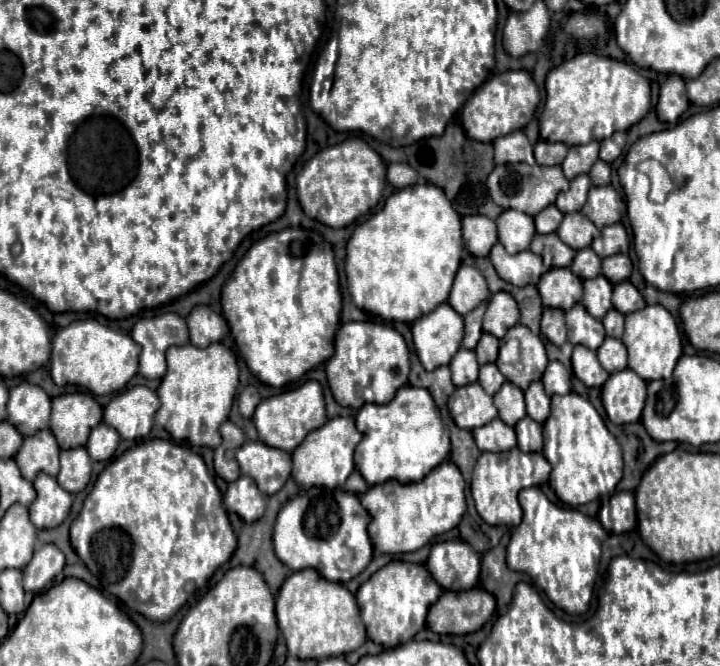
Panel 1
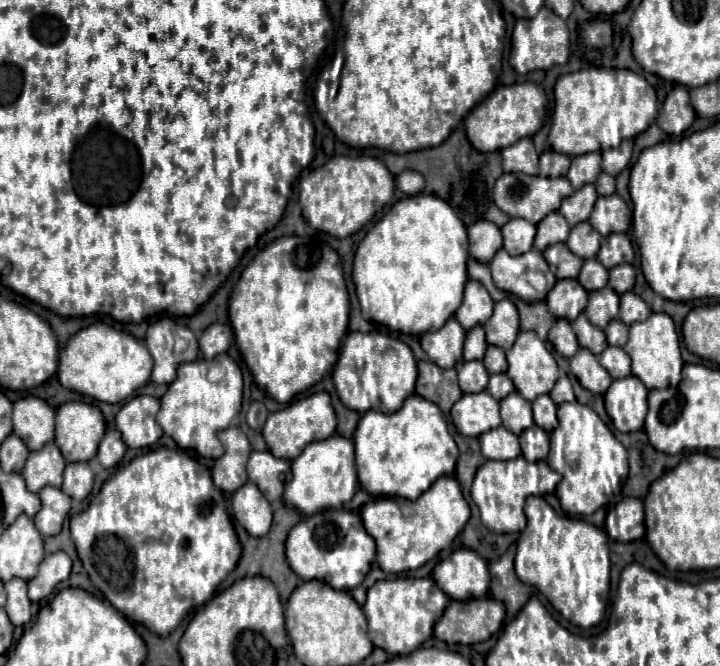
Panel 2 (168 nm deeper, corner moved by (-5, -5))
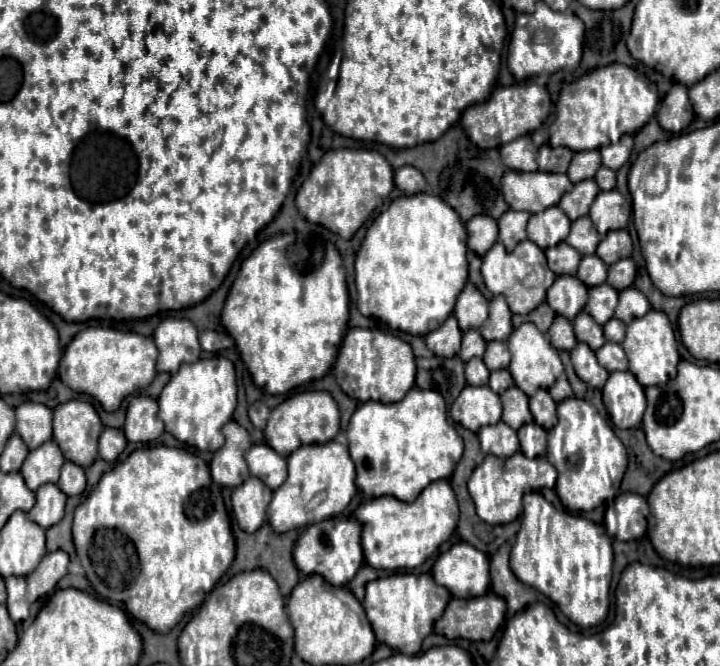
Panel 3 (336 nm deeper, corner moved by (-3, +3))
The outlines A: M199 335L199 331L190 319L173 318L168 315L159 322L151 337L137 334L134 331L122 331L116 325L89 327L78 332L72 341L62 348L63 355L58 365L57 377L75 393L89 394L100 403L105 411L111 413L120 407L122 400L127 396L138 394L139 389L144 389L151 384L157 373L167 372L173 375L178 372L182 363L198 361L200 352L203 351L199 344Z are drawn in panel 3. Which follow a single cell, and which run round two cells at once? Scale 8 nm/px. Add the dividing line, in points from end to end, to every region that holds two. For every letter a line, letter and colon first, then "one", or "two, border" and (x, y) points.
A: two, border (151, 336), (157, 350), (155, 366), (157, 372)

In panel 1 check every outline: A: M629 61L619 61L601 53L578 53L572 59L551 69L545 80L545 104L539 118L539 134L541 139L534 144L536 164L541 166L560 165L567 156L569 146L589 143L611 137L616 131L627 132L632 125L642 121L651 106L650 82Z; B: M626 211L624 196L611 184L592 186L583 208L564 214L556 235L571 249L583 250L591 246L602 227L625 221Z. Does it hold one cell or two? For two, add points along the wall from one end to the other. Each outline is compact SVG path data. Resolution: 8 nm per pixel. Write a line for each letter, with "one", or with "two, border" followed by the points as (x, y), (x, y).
A: two, border (541, 138), (564, 142), (568, 146)
B: two, border (579, 211), (590, 220), (600, 229)

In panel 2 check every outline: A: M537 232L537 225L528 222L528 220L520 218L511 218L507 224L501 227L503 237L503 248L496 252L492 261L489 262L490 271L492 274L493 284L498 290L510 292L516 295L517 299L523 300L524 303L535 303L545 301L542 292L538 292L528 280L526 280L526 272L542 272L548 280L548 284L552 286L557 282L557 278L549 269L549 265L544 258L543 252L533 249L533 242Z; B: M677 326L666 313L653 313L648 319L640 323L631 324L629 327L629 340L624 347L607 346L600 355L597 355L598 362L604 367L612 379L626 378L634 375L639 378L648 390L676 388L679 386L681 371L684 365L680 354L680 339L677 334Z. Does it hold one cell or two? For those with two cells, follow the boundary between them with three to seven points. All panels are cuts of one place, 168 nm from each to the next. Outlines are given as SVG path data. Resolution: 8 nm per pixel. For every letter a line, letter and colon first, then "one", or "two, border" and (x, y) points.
A: two, border (503, 246), (512, 255), (533, 249)
B: two, border (623, 347), (623, 350), (630, 359), (631, 374)

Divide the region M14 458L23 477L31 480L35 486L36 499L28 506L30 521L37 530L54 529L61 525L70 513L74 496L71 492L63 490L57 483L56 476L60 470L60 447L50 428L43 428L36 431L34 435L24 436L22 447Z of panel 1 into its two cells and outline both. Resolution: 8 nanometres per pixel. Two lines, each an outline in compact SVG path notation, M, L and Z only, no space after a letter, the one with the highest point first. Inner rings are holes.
M49 427L24 436L22 447L14 458L23 477L31 482L40 472L52 477L59 474L60 447Z
M40 472L33 480L36 499L29 508L30 521L37 530L54 529L61 525L71 510L74 496L57 483L56 477Z

